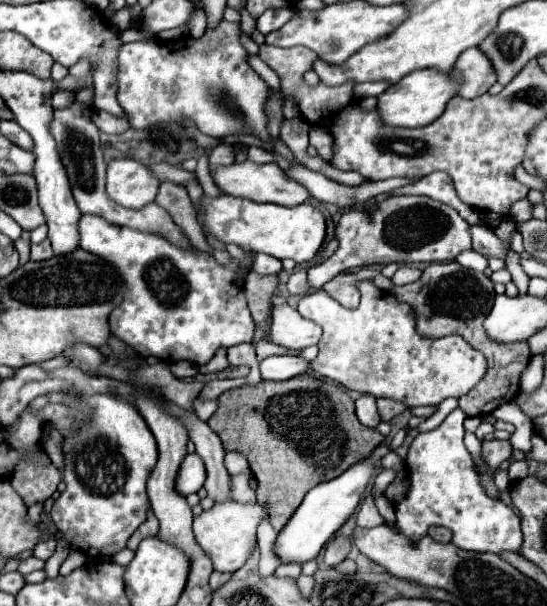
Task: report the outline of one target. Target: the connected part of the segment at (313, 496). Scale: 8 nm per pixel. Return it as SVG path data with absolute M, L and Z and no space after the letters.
M364 459L364 463L358 463L356 467L344 471L344 475L318 483L314 489L310 489L296 509L296 513L290 517L290 521L278 531L276 543L274 543L274 553L280 559L280 563L290 565L290 563L308 563L318 557L322 545L346 523L346 519L354 513L356 505L360 503L366 483L370 481L374 471L374 463L370 459Z

